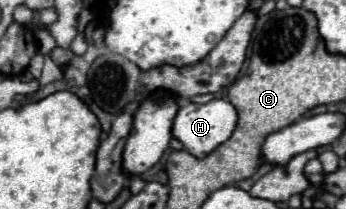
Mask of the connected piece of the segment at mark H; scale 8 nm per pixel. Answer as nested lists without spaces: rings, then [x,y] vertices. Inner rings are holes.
[[[214,98],[206,104],[184,104],[176,118],[174,118],[174,128],[172,136],[184,144],[184,150],[188,150],[196,158],[206,158],[214,148],[218,148],[222,142],[230,138],[236,126],[236,108],[224,100],[224,98]]]

